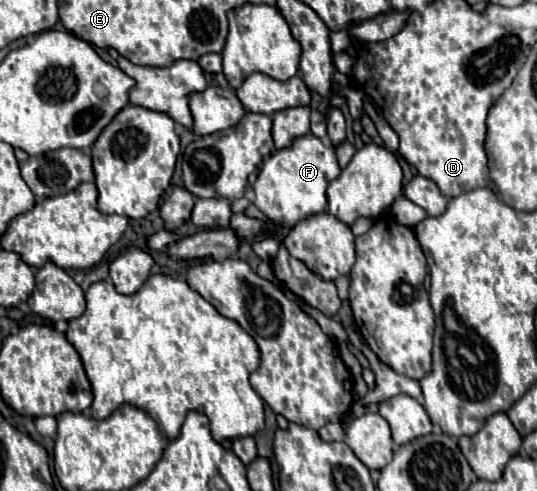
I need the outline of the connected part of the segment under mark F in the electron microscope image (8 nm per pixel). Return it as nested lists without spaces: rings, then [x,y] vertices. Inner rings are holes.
[[[306,133],[292,141],[292,147],[276,149],[262,163],[254,189],[254,205],[272,221],[294,225],[310,215],[322,213],[326,209],[326,189],[330,181],[340,175],[334,149],[322,139]]]

